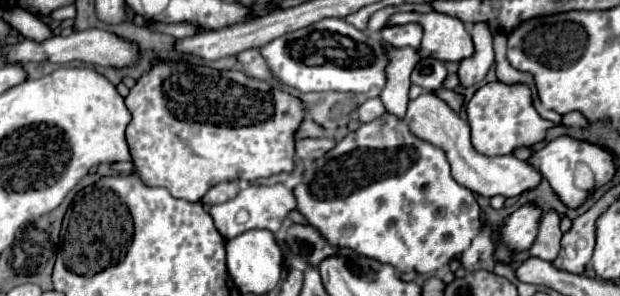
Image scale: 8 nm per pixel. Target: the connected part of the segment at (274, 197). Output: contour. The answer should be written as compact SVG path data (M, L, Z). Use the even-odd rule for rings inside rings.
M281 183L269 185L269 187L267 185L249 185L247 189L239 191L235 199L221 203L221 205L211 205L209 215L211 215L217 231L225 239L233 239L249 229L267 229L267 231L275 233L291 209L295 209L295 197L285 185L281 185Z

